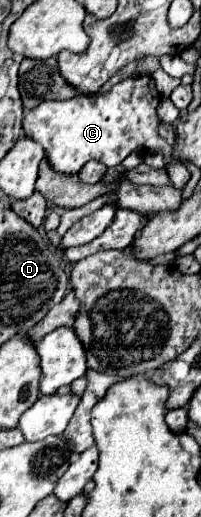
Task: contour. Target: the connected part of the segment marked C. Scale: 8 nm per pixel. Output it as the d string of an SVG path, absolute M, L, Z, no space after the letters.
M152 76L126 78L104 94L42 102L24 114L22 130L28 138L42 144L50 168L58 174L78 174L90 160L118 166L128 154L148 148L160 148L168 158L170 146L158 136L158 102L160 96Z

